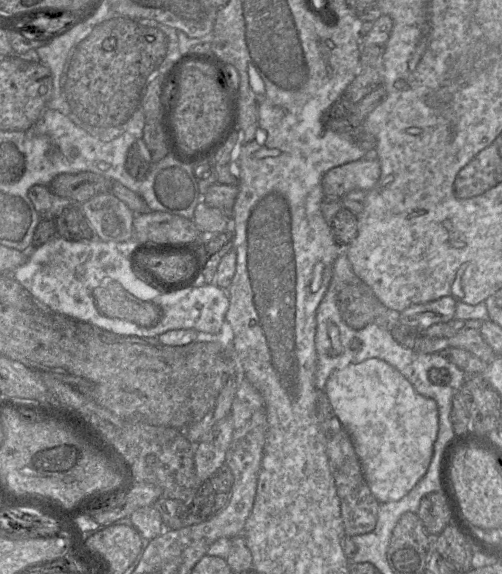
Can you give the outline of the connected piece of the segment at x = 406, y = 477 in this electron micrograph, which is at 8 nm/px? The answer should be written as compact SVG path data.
M370 358L332 372L324 393L350 435L364 478L379 503L402 499L426 474L438 436L437 403L416 392L387 362Z

